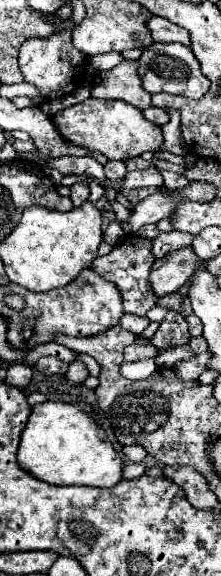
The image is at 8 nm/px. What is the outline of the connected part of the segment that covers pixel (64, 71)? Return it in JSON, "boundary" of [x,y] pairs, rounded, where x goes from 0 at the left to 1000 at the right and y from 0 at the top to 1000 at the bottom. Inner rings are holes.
{"boundary":[[[321,54],[249,57],[213,68],[131,68],[122,75],[104,75],[86,89],[86,120],[113,141],[158,148],[204,172],[258,172],[339,158],[339,151],[367,144],[385,130],[385,113],[394,99],[339,89],[321,75]]]}

